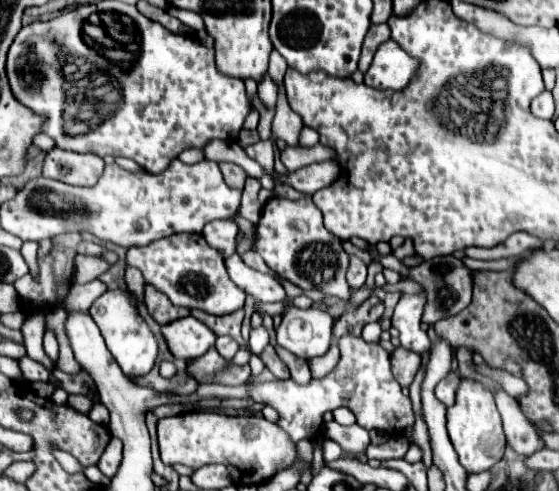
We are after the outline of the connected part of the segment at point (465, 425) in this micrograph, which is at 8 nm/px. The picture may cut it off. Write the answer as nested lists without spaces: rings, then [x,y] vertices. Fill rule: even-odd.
[[[462,377],[458,389],[456,389],[456,403],[446,409],[446,429],[448,437],[460,457],[462,467],[468,473],[480,473],[496,465],[506,449],[506,437],[502,431],[500,413],[494,405],[494,395],[490,389],[486,389],[482,383],[474,379]]]

